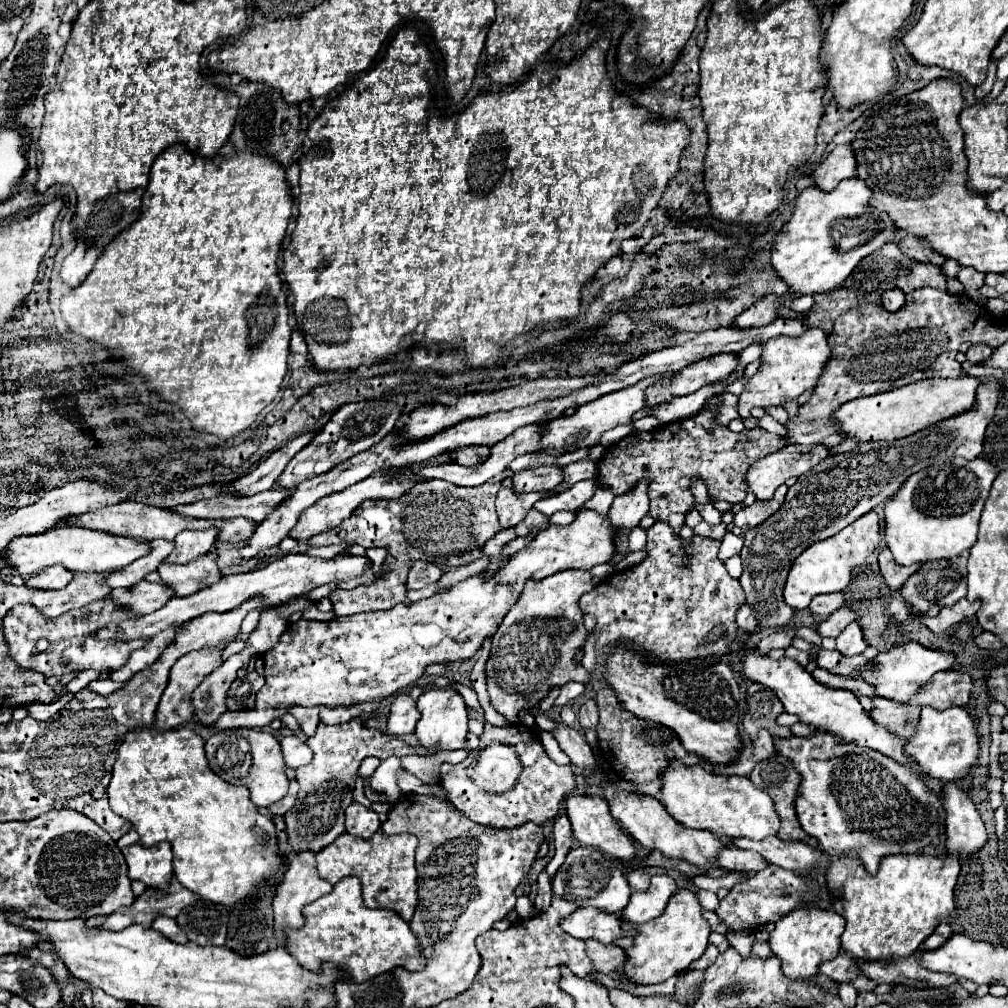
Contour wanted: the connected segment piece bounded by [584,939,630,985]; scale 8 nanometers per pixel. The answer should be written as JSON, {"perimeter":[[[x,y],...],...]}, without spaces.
{"perimeter":[[[586,939],[584,943],[586,943],[586,953],[588,953],[588,957],[592,959],[594,967],[596,967],[600,973],[606,973],[606,975],[610,975],[610,977],[614,977],[614,979],[620,979],[620,981],[624,981],[624,983],[630,985],[630,981],[622,979],[622,975],[618,975],[618,971],[616,971],[616,967],[618,967],[618,965],[622,963],[622,959],[624,959],[624,949],[620,949],[620,947],[614,945],[614,943],[610,943],[610,945],[598,943],[596,939]]]}

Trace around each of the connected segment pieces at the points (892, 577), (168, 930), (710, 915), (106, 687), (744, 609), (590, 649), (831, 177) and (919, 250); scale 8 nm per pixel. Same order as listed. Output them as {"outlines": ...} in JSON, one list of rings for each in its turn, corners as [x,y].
{"outlines":[[[[882,549],[882,551],[880,551],[878,561],[880,561],[880,571],[882,571],[882,575],[884,575],[884,579],[886,579],[886,583],[888,583],[888,587],[890,587],[892,591],[898,591],[898,589],[902,587],[902,583],[904,583],[912,573],[916,573],[918,567],[920,567],[920,565],[902,567],[902,565],[894,563],[894,559],[892,559],[892,555],[890,555],[888,549]]],[[[158,917],[158,919],[152,923],[152,929],[160,931],[160,933],[166,935],[168,939],[172,939],[172,937],[180,931],[180,927],[176,925],[176,921],[170,919],[170,917]]],[[[702,909],[702,914],[703,916],[705,916],[706,920],[708,921],[712,931],[721,934],[726,934],[728,928],[724,923],[722,923],[722,920],[716,915],[715,912]]],[[[98,679],[98,681],[90,683],[90,689],[96,691],[96,693],[102,693],[102,695],[110,695],[112,691],[118,691],[118,689],[122,689],[122,687],[124,687],[122,683],[114,683],[114,681],[110,681],[110,679]]],[[[744,603],[740,609],[738,609],[738,627],[746,633],[754,633],[758,621],[754,619],[754,613],[752,613],[752,607],[748,603]]],[[[591,634],[584,645],[584,655],[581,664],[589,672],[591,672],[594,669],[594,666],[596,665],[597,662],[596,653],[594,649],[595,642],[596,642],[596,636],[594,634]]],[[[838,145],[834,151],[820,163],[818,169],[810,173],[814,185],[822,191],[832,191],[840,181],[854,177],[854,153],[850,145]]],[[[906,235],[902,241],[898,241],[898,247],[904,251],[904,255],[912,257],[918,263],[932,263],[932,265],[942,265],[946,259],[940,255],[934,255],[928,251],[928,247],[922,247],[912,235]]]]}

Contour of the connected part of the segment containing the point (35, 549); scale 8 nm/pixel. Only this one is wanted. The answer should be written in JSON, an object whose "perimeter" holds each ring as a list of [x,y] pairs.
{"perimeter":[[[64,525],[54,527],[38,535],[18,535],[14,537],[2,553],[6,565],[14,567],[22,577],[36,575],[38,571],[62,563],[66,569],[74,573],[100,573],[100,571],[116,571],[130,565],[134,559],[146,555],[148,543],[140,543],[130,537],[120,537],[104,531],[92,531],[86,527]]]}

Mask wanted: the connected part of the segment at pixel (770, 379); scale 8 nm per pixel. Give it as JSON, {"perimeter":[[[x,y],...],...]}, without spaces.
{"perimeter":[[[806,329],[800,337],[776,337],[766,341],[762,347],[760,369],[748,381],[744,391],[738,397],[738,413],[740,417],[750,417],[752,407],[768,407],[782,405],[788,399],[798,399],[806,389],[812,389],[830,359],[828,335],[818,329]]]}

